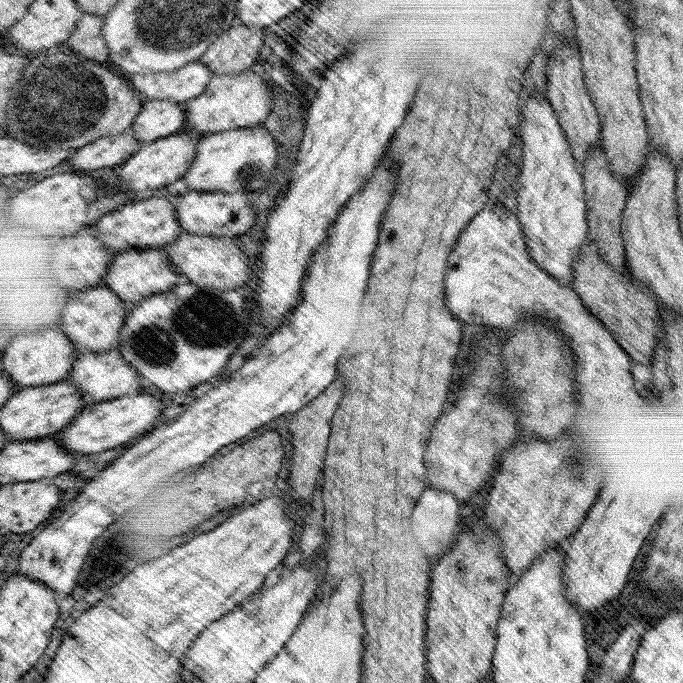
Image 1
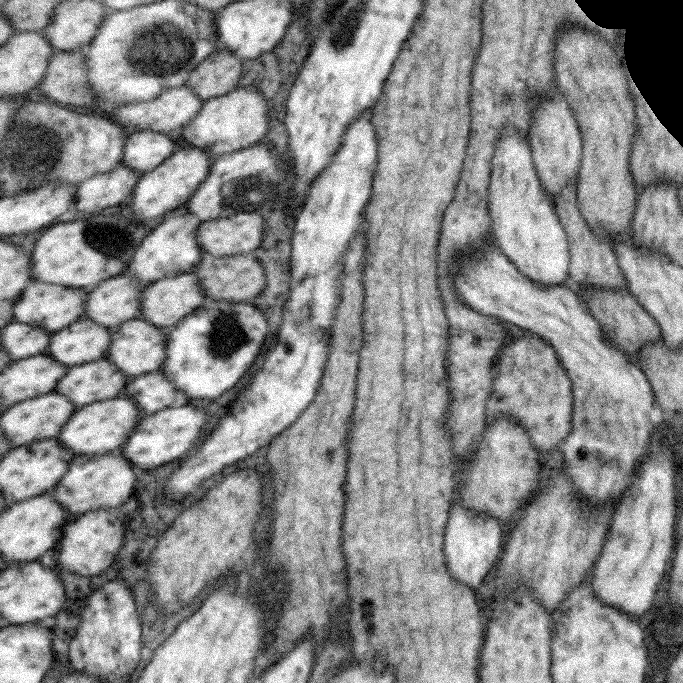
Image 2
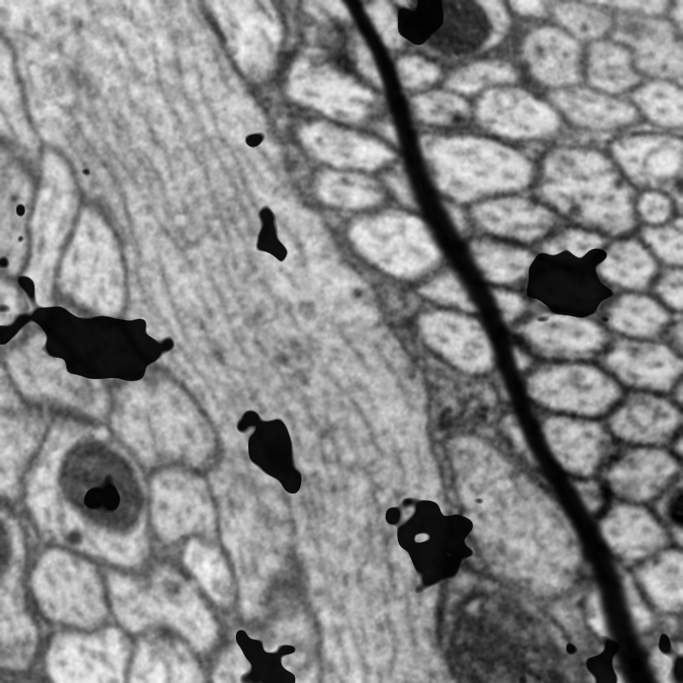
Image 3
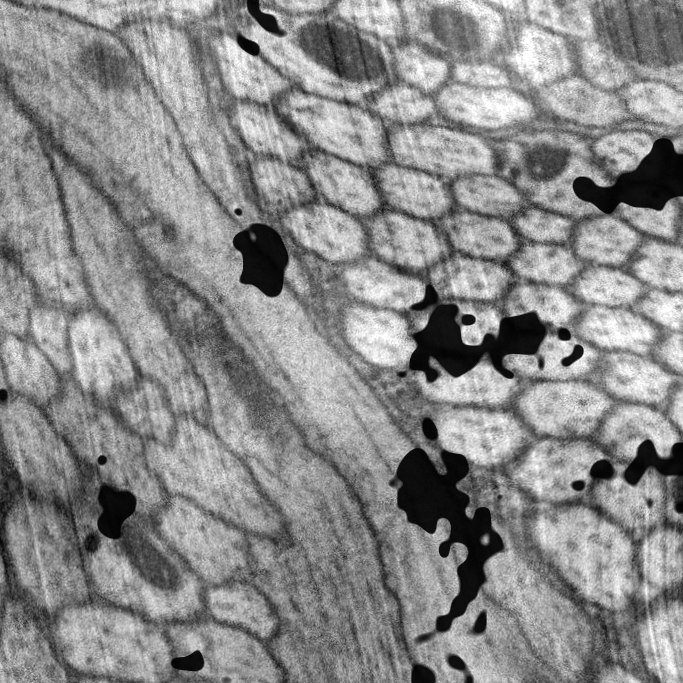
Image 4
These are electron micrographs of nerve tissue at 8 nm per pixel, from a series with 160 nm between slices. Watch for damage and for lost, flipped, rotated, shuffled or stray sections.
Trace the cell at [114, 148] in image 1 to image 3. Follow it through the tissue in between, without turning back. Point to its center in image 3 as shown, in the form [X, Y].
[437, 107]

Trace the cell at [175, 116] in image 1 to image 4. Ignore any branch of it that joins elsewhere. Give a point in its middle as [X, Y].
[420, 68]

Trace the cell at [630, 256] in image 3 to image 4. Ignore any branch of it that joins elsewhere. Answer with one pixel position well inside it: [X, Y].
[607, 241]

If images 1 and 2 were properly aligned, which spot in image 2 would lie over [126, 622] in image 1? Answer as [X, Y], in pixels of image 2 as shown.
[181, 679]

